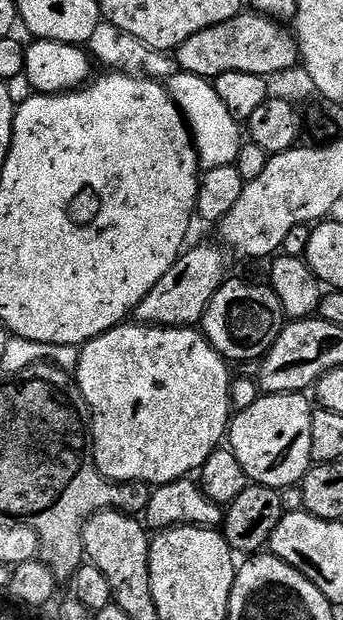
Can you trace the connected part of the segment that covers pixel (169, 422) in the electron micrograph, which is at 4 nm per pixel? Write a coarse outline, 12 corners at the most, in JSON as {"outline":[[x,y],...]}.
{"outline":[[197,327],[80,346],[110,482],[166,485],[226,440],[230,366]]}

